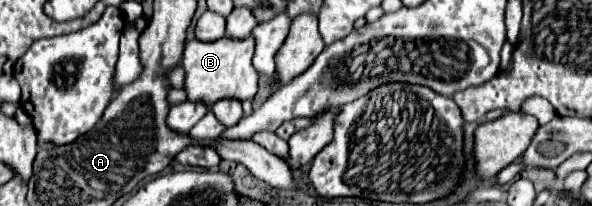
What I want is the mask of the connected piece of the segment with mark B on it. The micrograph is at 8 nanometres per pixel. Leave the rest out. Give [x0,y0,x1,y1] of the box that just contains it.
[182,36,258,106]

